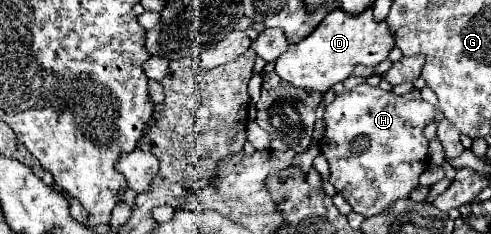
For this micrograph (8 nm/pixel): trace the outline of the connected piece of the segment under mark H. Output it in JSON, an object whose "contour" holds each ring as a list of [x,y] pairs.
{"contour":[[[366,83],[348,93],[336,95],[336,99],[326,105],[326,133],[320,141],[320,151],[330,163],[330,183],[352,205],[354,213],[360,213],[364,217],[382,213],[390,203],[408,199],[410,191],[418,187],[418,177],[428,167],[428,139],[424,137],[424,127],[434,121],[434,113],[434,105],[426,103],[418,91],[396,95],[392,91],[382,91],[380,87],[370,87]]]}

